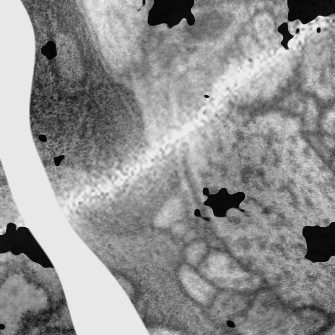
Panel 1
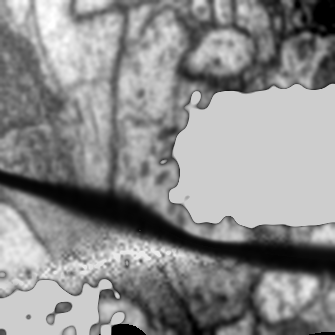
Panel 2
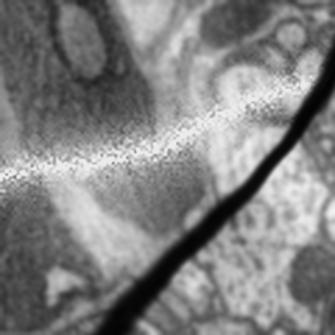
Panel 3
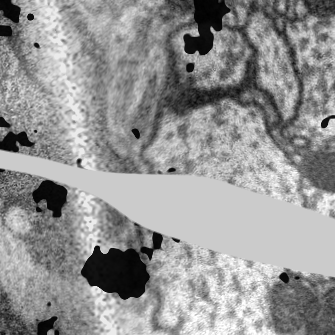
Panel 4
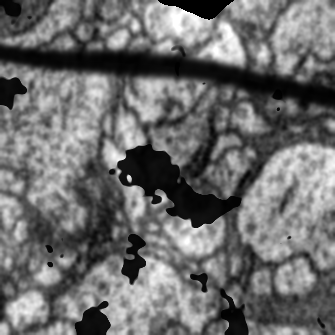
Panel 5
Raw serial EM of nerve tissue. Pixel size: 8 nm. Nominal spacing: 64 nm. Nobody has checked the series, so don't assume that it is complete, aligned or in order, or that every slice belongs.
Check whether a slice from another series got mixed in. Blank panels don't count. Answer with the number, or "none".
5

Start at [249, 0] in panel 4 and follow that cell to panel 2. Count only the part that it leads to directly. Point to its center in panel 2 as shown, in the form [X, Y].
[222, 3]

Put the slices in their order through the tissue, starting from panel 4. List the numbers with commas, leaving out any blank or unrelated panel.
4, 3, 1, 2

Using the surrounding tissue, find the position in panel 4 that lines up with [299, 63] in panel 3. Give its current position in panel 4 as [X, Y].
[248, 16]

